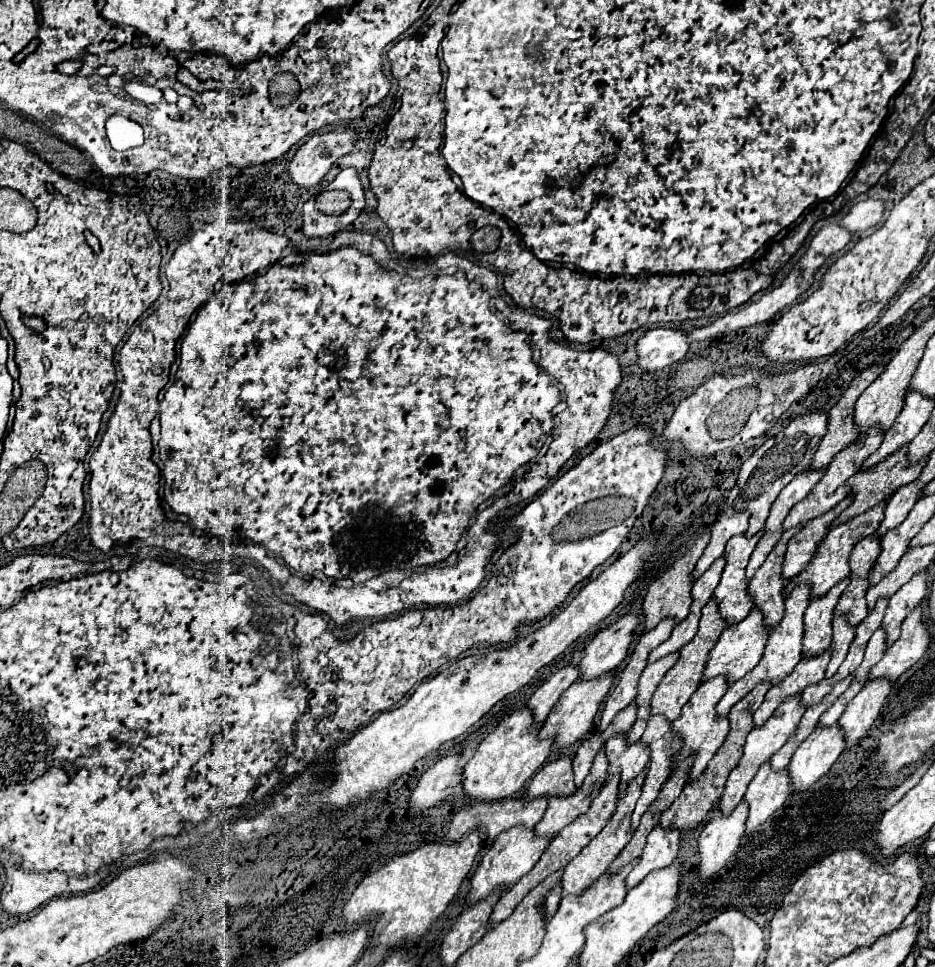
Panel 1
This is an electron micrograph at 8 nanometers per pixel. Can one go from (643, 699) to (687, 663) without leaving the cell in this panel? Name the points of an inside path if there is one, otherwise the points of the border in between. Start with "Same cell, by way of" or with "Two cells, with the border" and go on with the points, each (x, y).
Two cells, with the border (651, 716), (653, 693), (655, 693), (657, 685), (667, 674), (667, 671), (677, 662), (678, 653)

